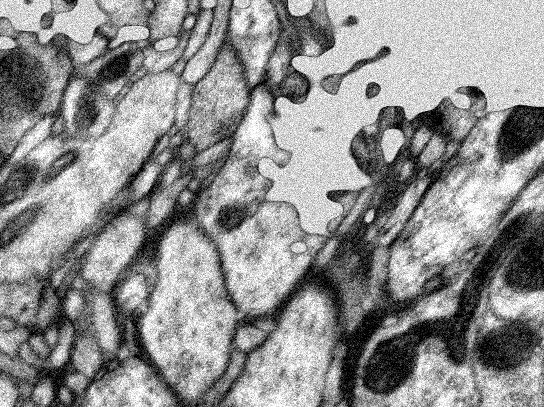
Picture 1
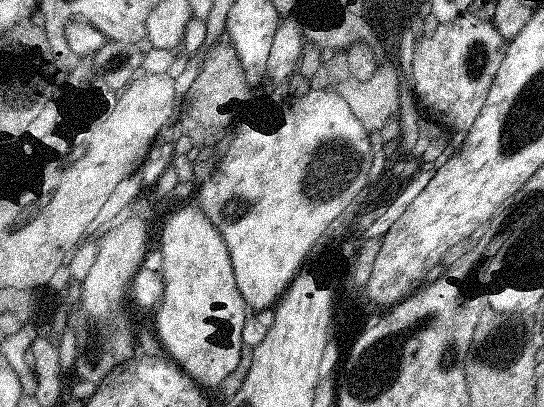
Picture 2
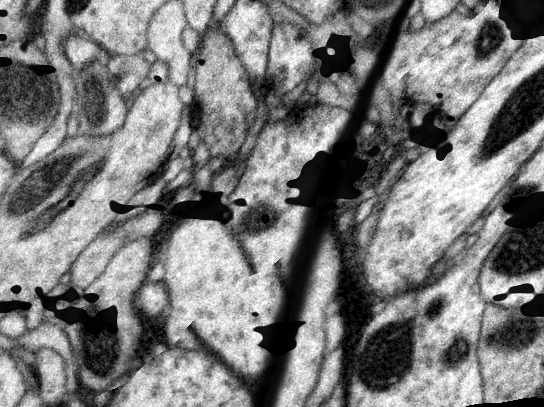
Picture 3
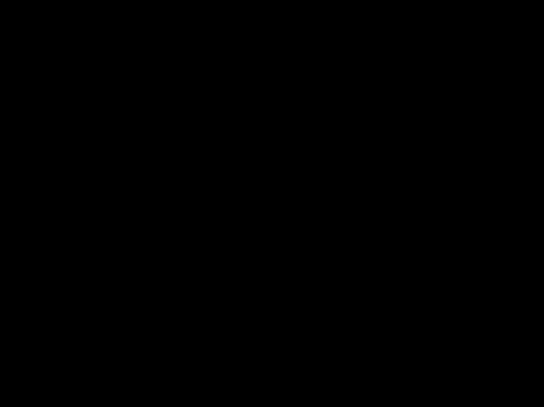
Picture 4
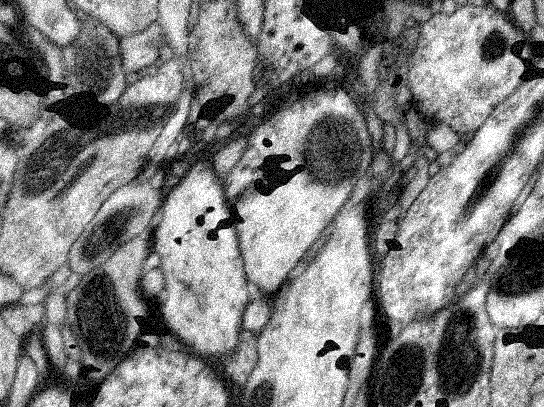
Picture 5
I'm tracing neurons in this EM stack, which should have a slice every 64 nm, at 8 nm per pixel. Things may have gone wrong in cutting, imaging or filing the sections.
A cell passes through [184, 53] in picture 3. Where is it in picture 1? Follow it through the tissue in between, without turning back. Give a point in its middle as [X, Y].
[167, 18]

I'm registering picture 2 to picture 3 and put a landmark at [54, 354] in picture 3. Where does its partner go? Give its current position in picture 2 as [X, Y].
[54, 348]

